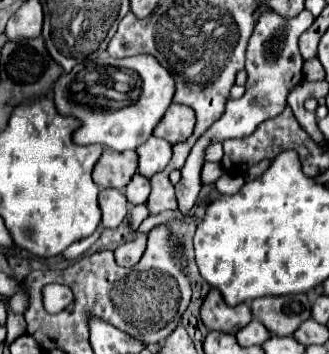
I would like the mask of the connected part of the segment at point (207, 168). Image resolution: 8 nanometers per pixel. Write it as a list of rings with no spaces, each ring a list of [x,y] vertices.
[[[207,162],[203,166],[201,180],[203,180],[203,184],[213,184],[221,174],[223,174],[223,166],[219,162]]]

